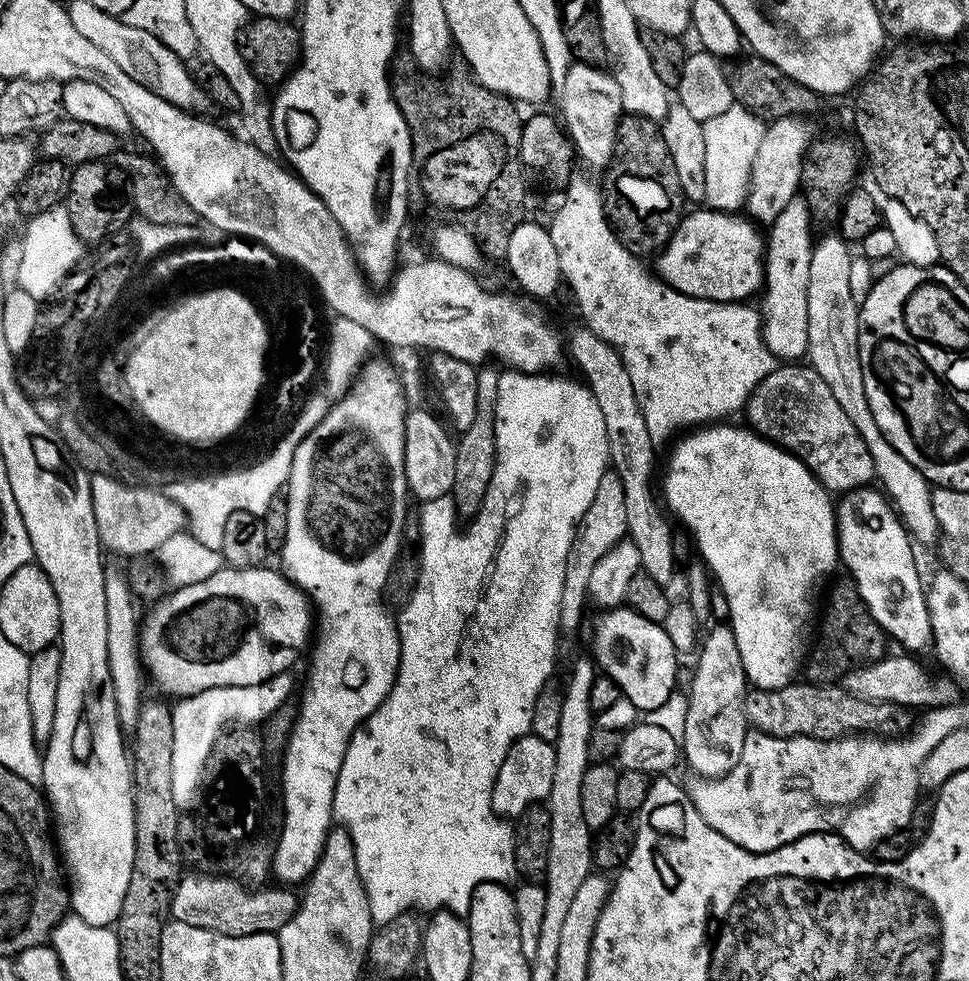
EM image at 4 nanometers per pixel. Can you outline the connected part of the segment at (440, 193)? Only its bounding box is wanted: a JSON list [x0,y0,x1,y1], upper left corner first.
[422,130,508,214]

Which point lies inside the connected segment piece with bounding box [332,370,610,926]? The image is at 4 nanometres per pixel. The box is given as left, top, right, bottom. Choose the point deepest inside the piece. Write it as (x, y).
(478, 637)

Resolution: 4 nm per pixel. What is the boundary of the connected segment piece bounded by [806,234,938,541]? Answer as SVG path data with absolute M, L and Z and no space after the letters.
M833 234L815 241L810 258L810 286L806 290L806 307L810 310L810 334L808 335L807 359L810 367L830 386L830 394L838 398L838 406L846 410L846 418L854 422L858 434L874 458L875 479L880 480L879 487L886 493L887 499L894 505L895 511L904 522L905 528L917 541L937 539L938 527L932 509L930 485L923 474L878 430L876 416L870 414L866 390L862 382L860 355L858 354L858 318L860 310L858 301L852 297L850 290L850 266L854 255L848 248L843 236Z

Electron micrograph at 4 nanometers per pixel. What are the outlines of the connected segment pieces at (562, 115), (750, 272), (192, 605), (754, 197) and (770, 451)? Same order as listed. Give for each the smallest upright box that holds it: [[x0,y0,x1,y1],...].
[[558,62,624,169],[655,206,766,304],[138,566,314,698],[746,116,814,226],[662,422,838,690]]

